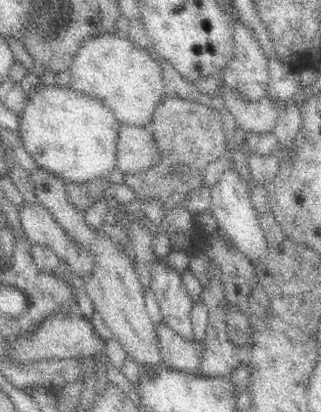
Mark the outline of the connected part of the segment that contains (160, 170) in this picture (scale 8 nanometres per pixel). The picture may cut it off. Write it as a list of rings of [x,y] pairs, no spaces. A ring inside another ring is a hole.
[[[165,95],[156,106],[148,128],[158,141],[162,160],[156,168],[148,172],[124,174],[121,182],[133,187],[137,191],[138,199],[156,197],[164,201],[166,209],[182,206],[183,196],[188,191],[203,186],[200,177],[206,167],[227,153],[219,111],[194,101],[192,97],[179,99]]]

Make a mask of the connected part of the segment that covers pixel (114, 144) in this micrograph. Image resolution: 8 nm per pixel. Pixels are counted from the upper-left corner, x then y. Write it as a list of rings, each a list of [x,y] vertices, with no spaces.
[[[56,84],[34,88],[24,105],[18,136],[36,164],[68,184],[110,180],[112,172],[118,168],[120,124],[108,106],[76,96],[68,88],[56,88]]]

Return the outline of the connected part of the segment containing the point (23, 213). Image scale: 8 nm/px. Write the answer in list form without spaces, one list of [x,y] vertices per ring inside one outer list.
[[[23,202],[19,206],[19,212],[21,228],[31,246],[50,248],[59,259],[67,262],[72,273],[80,277],[93,269],[91,256],[75,248],[62,227],[58,226],[50,212],[40,203]]]

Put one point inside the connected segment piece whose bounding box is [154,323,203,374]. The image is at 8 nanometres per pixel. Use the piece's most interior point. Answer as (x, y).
(177, 353)

